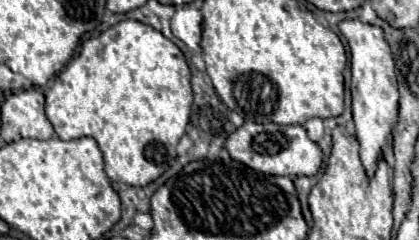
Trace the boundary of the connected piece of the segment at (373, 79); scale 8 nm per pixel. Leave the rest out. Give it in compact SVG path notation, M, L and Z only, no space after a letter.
M346 19L338 25L340 33L346 37L352 53L352 115L356 125L356 139L360 143L360 159L368 171L374 175L378 155L390 145L390 133L394 131L398 119L398 83L394 75L394 59L390 47L384 39L384 31L378 25L364 23L360 19Z

